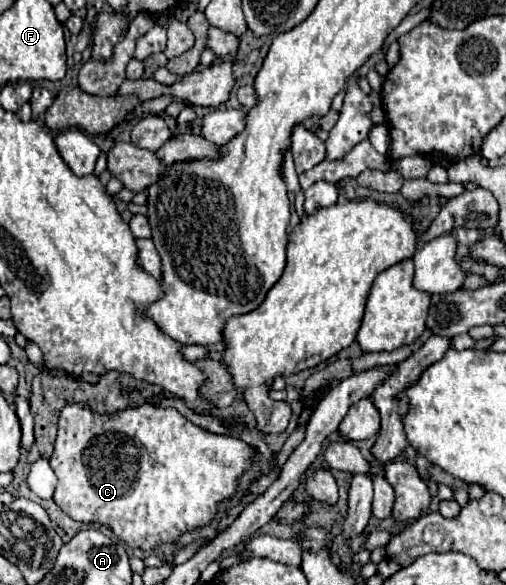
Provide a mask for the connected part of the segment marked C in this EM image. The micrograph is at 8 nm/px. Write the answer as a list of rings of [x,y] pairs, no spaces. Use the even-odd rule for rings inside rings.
[[[70,404],[60,414],[58,438],[56,438],[54,454],[50,456],[50,466],[52,466],[54,474],[58,476],[58,486],[54,490],[54,498],[56,498],[56,504],[72,520],[78,520],[78,522],[84,522],[84,524],[98,522],[98,524],[110,528],[128,546],[140,548],[140,550],[154,550],[160,544],[176,542],[178,536],[182,536],[184,532],[192,532],[192,530],[198,530],[202,526],[208,526],[212,522],[212,518],[216,516],[216,508],[220,506],[220,502],[230,500],[236,494],[236,486],[238,486],[240,476],[252,466],[252,456],[254,456],[254,448],[250,444],[246,444],[244,440],[234,438],[234,436],[212,434],[204,428],[198,428],[196,424],[186,420],[176,408],[160,408],[160,406],[152,406],[152,404],[142,404],[138,408],[122,410],[122,412],[116,412],[116,414],[96,414],[86,404]]]

